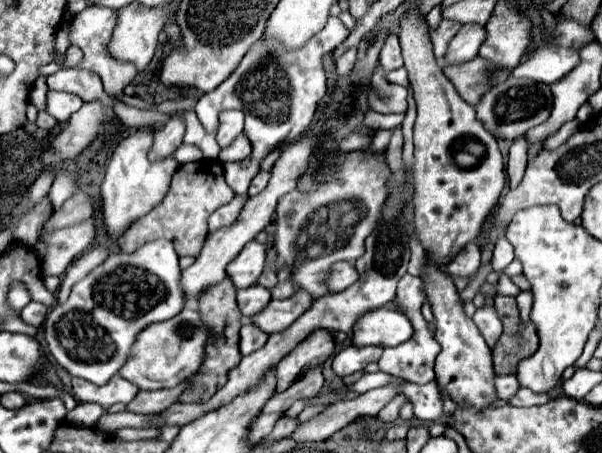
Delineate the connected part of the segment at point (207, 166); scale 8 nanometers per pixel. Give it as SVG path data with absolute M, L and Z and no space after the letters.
M201 159L201 161L185 163L175 171L163 201L125 231L125 235L119 239L119 247L123 253L133 253L137 251L139 245L145 245L149 241L169 239L173 241L179 257L185 257L185 255L197 257L207 237L209 215L221 205L229 203L229 199L233 197L235 193L225 183L225 169L219 159Z

